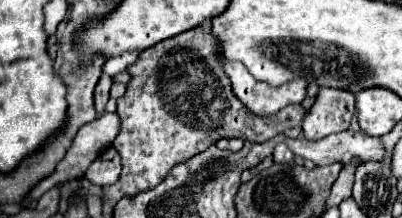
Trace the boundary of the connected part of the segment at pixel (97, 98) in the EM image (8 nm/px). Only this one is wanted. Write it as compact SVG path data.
M102 74L98 84L96 84L96 90L94 90L94 104L96 104L96 112L102 114L104 112L104 106L108 102L108 94L110 94L110 86L112 86L112 78L108 74Z

